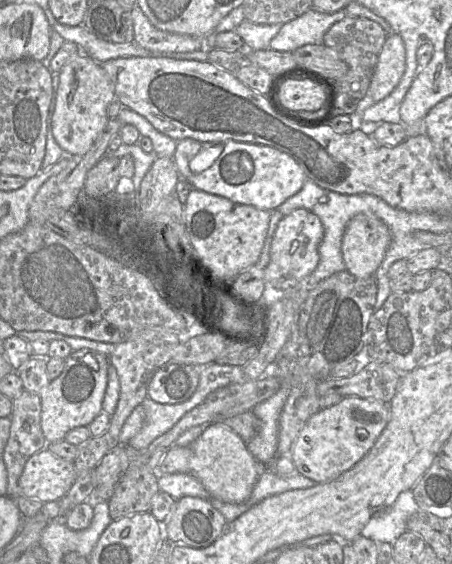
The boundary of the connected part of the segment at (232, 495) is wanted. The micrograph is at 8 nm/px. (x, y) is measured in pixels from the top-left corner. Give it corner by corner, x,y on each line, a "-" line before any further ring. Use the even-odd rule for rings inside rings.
210,423
202,434
187,446
172,445
155,468
159,475
188,473
202,483
211,498
226,503
247,501
261,474
261,465
248,450
247,444
224,423

